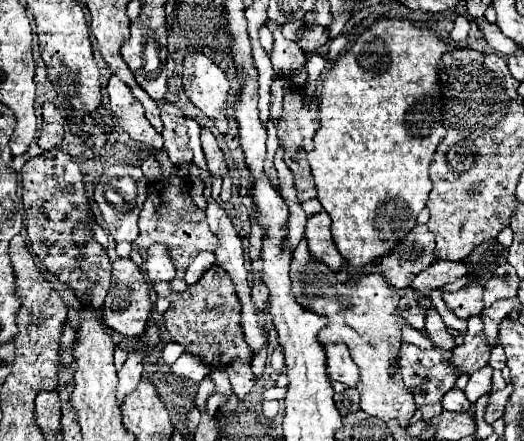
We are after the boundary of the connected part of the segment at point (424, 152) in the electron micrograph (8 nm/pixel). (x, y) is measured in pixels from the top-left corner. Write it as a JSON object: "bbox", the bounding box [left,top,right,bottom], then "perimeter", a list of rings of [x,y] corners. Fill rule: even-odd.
{"bbox":[307,19,447,269],"perimeter":[[[381,19],[373,27],[365,29],[357,41],[353,43],[351,49],[347,49],[339,61],[333,65],[333,69],[327,73],[321,93],[319,93],[319,131],[313,137],[313,151],[307,155],[311,173],[317,185],[317,199],[323,205],[325,213],[329,213],[333,225],[331,225],[331,235],[333,241],[343,255],[343,259],[353,267],[353,269],[363,269],[365,265],[371,265],[377,261],[377,257],[385,257],[385,253],[393,251],[393,245],[399,245],[405,235],[417,225],[417,215],[423,211],[425,201],[431,193],[431,179],[429,179],[429,161],[445,137],[445,127],[443,127],[443,117],[441,117],[441,93],[439,93],[439,79],[437,79],[437,67],[441,55],[447,51],[447,45],[441,43],[441,39],[431,33],[429,29],[415,27],[407,19]]]}

